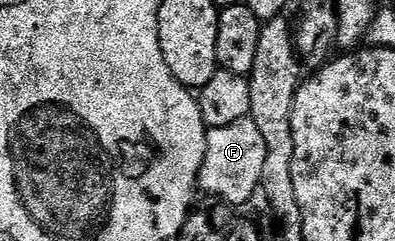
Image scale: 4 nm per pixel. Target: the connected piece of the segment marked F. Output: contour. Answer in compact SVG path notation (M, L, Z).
M252 119L232 122L232 126L210 128L206 134L206 157L202 169L198 171L196 181L203 193L218 196L231 205L239 206L259 191L264 174L264 158L266 143L260 138L260 130L256 130L256 122Z

